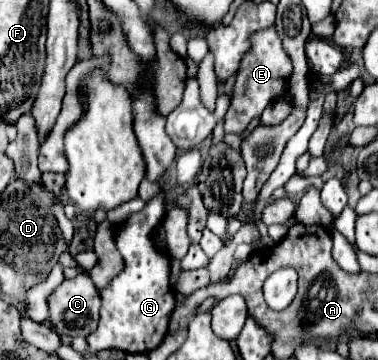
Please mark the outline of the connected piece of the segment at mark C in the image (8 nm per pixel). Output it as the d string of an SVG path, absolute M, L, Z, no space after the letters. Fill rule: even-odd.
M87 274L63 280L49 296L49 324L57 334L87 336L99 322L99 290Z

